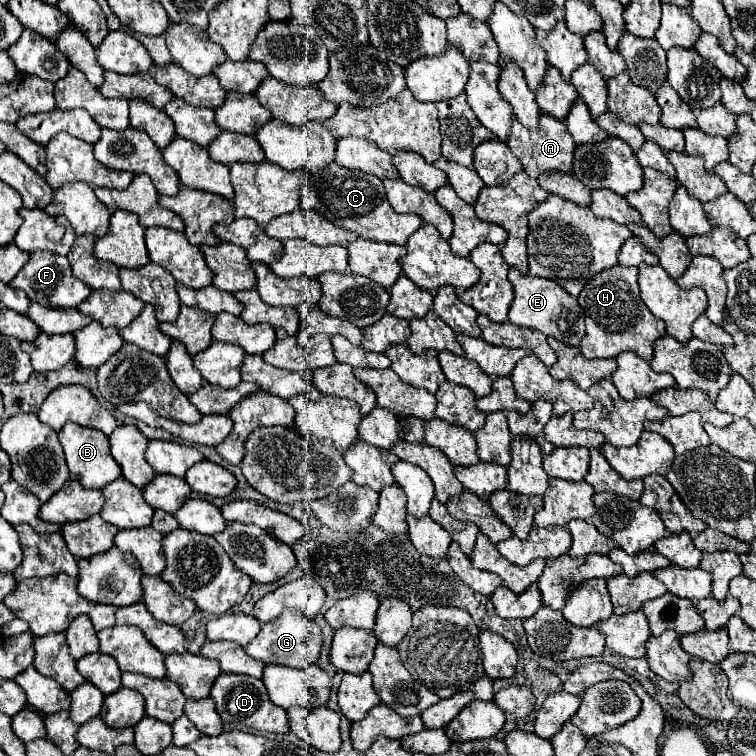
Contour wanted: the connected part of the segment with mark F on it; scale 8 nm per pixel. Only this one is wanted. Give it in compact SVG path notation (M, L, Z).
M34 251L30 255L30 261L10 281L10 285L16 289L22 289L34 303L40 303L44 307L64 307L64 309L78 307L92 293L92 289L86 283L82 283L72 275L72 269L66 257L52 255L48 251Z

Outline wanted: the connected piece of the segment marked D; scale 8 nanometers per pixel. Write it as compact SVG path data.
M220 673L220 677L212 685L210 697L216 703L216 711L220 713L224 723L234 723L234 725L246 725L252 729L268 731L268 733L288 733L288 713L282 707L276 707L268 699L268 691L264 683L256 677L250 675L232 675L232 673Z

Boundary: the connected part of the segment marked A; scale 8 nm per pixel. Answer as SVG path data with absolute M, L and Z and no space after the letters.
M540 115L540 129L526 129L516 117L510 129L510 137L508 137L508 147L512 149L512 153L522 161L524 171L536 179L538 175L544 175L546 171L562 171L572 175L572 161L574 161L574 149L576 143L570 137L568 129L564 123L560 123L558 119L550 117L550 115Z

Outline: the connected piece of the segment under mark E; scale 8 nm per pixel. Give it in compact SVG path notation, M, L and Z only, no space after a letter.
M510 267L508 279L514 287L514 301L508 311L508 319L514 325L524 325L530 329L538 329L548 337L554 337L566 345L580 345L584 337L584 319L582 319L582 307L578 305L576 299L572 299L558 283L550 279L540 279L540 277L530 277L522 275L516 267Z

